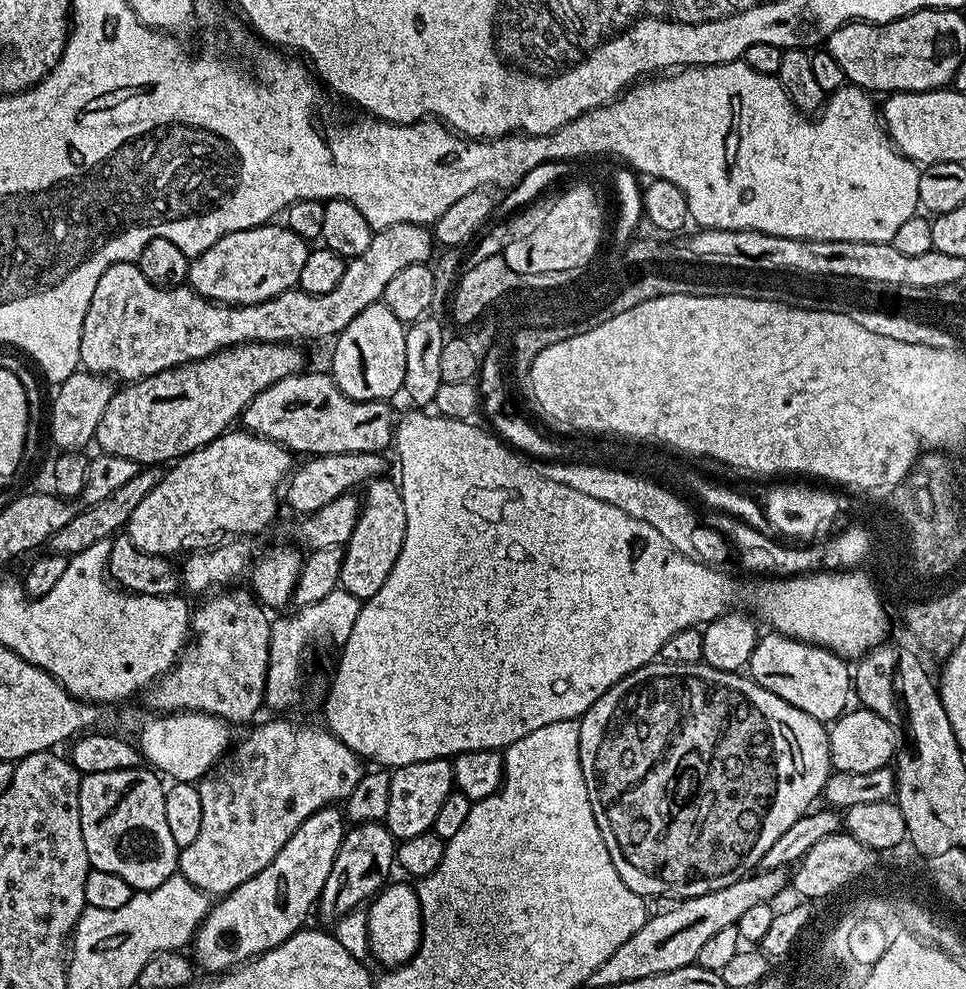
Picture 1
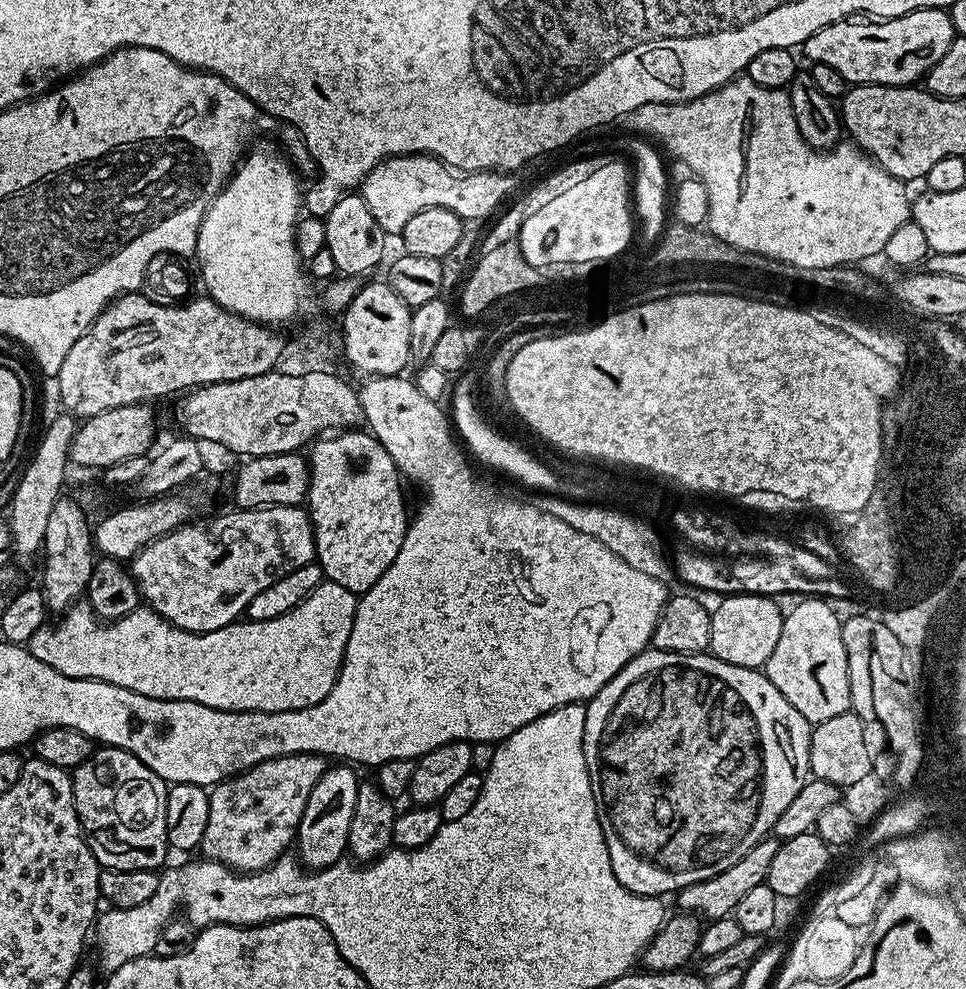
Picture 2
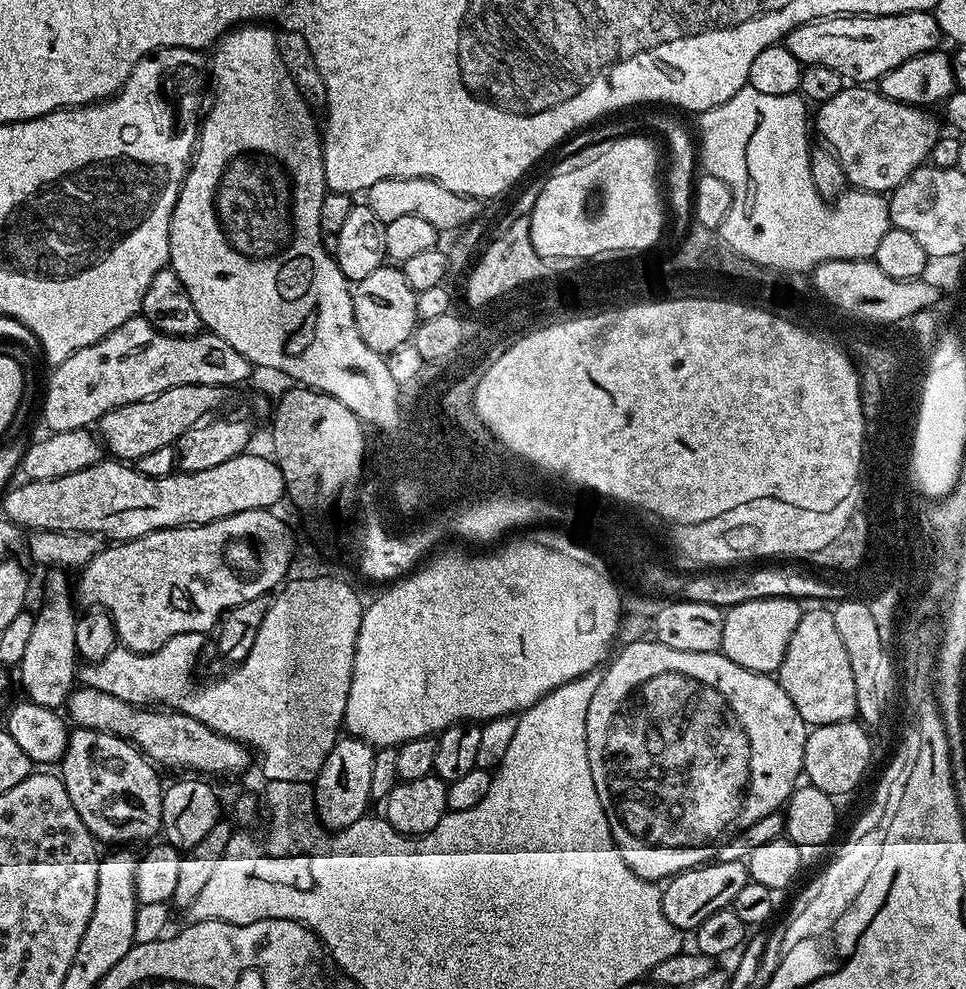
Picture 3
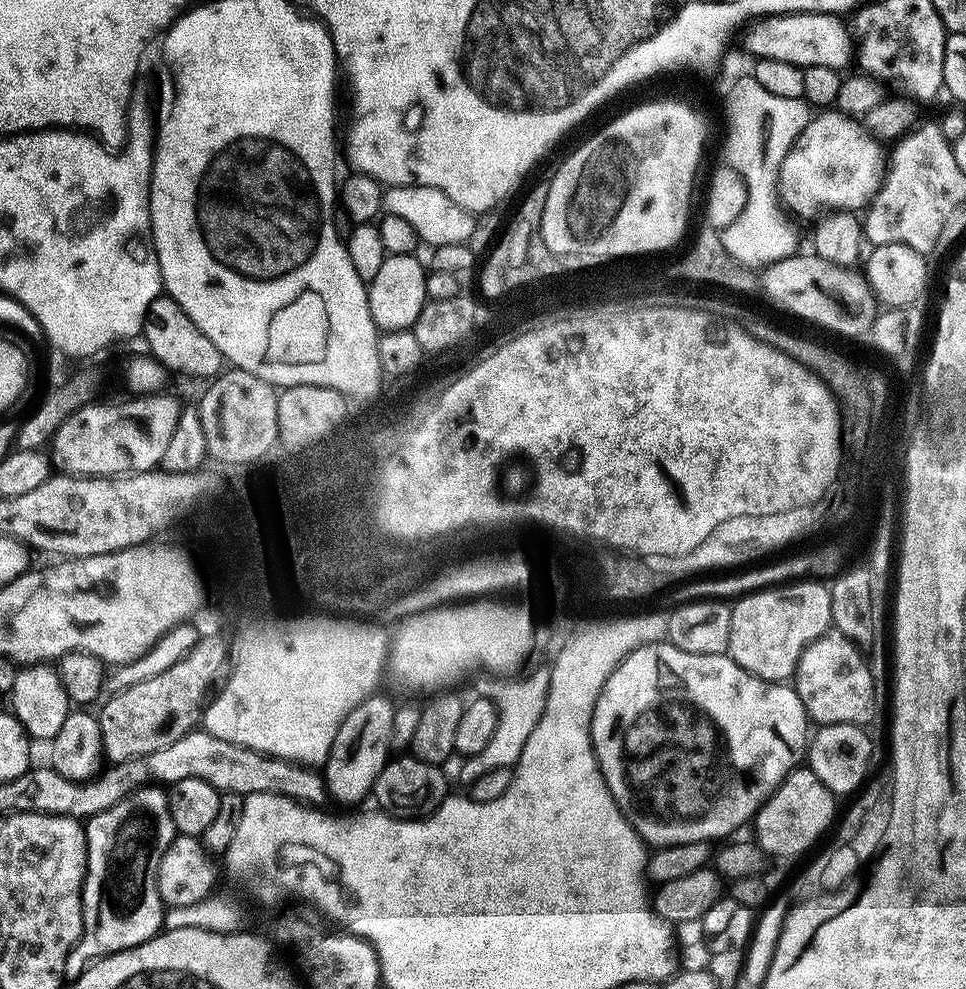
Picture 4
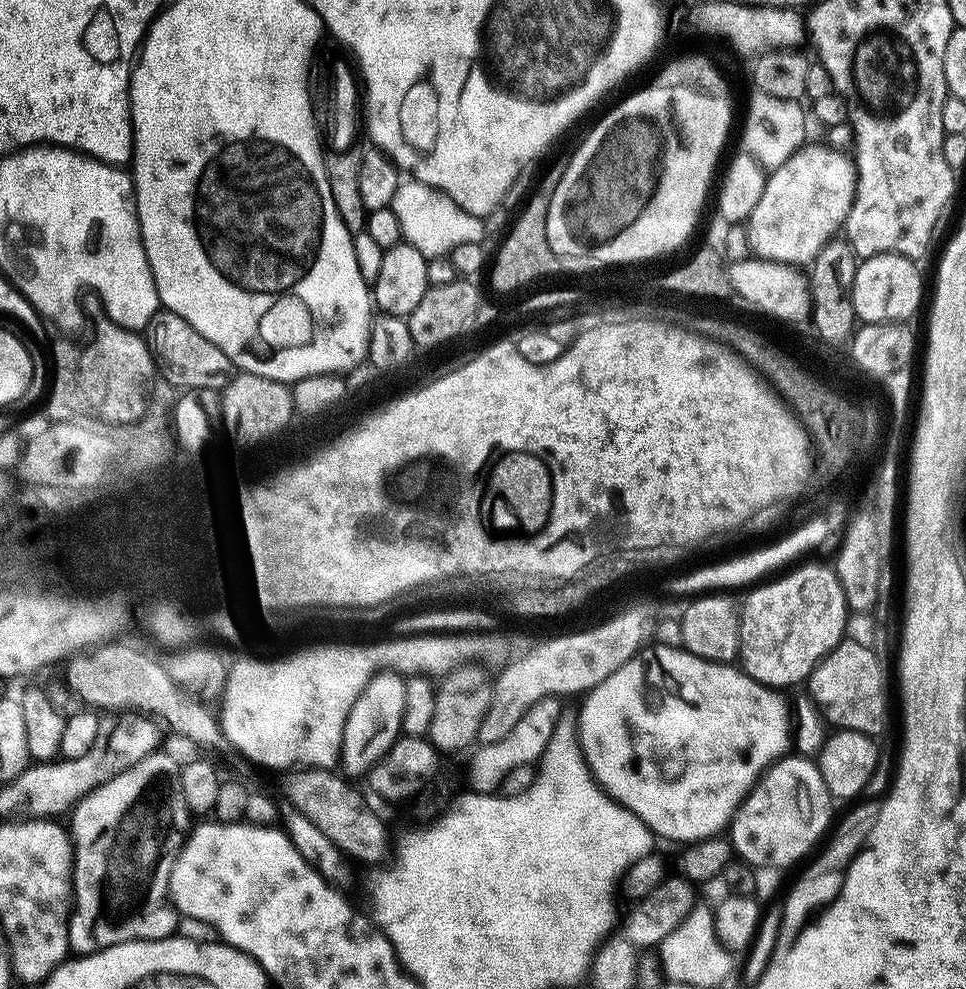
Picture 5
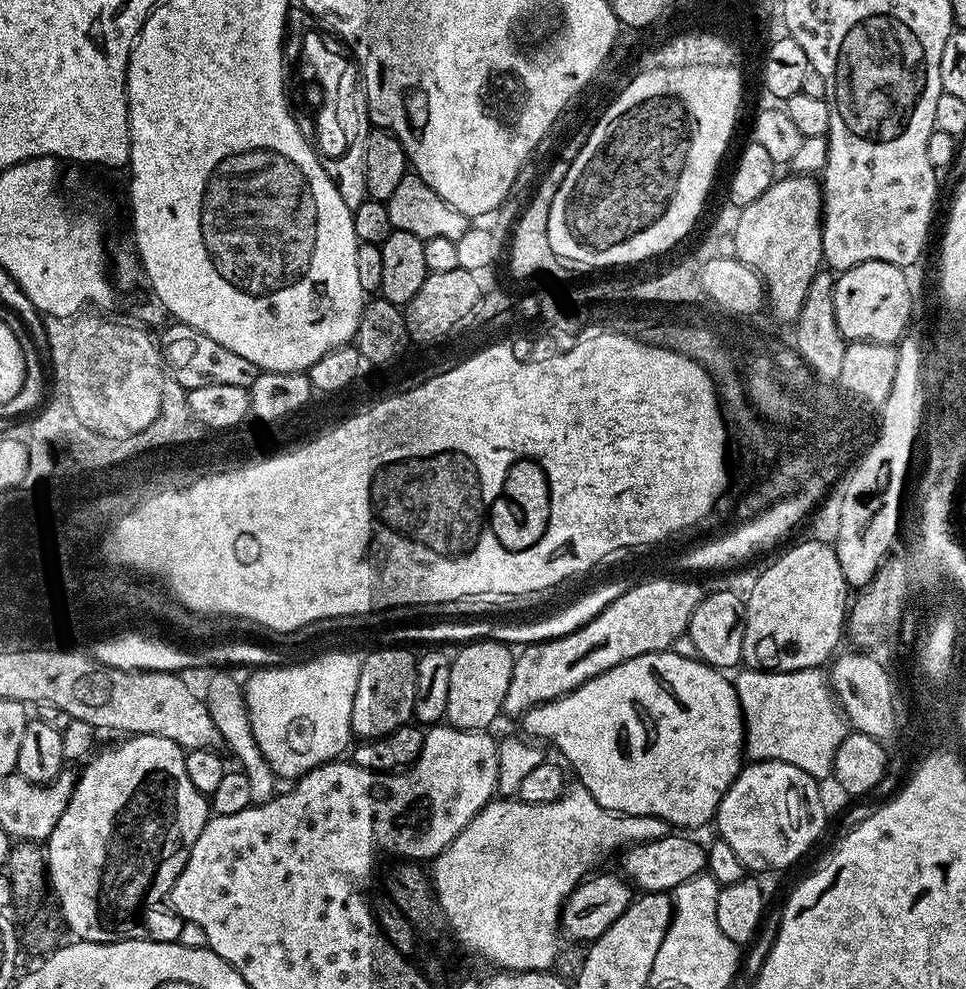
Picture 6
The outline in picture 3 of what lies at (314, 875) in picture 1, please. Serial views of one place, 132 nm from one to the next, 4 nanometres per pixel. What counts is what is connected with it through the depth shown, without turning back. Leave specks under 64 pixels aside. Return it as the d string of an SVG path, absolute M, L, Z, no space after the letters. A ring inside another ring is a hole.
M350 735L337 739L336 745L328 751L326 762L314 781L316 815L325 829L339 830L354 826L354 822L358 822L358 818L369 811L368 804L372 800L370 778L375 757L376 752L371 744Z

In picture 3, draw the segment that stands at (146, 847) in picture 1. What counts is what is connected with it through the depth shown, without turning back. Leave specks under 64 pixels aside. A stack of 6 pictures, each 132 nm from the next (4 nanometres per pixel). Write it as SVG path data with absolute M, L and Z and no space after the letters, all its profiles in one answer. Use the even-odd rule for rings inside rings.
M79 726L69 731L66 754L58 765L58 775L64 781L66 794L70 794L70 802L74 802L74 810L78 810L78 818L82 818L90 834L95 836L101 845L116 844L112 846L140 844L143 840L155 841L161 835L164 788L156 777L155 770L157 771L148 757L136 745L128 743L120 736L111 736L108 732Z

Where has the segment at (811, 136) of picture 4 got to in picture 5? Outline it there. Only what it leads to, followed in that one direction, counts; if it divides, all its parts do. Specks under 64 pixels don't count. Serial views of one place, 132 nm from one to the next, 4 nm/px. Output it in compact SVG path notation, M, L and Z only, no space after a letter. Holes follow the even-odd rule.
M827 143L821 144L808 144L795 149L792 156L786 158L781 164L775 165L771 169L770 175L764 181L764 189L762 190L762 198L758 198L758 206L754 206L754 210L748 216L746 226L749 233L750 248L759 259L762 260L777 260L779 264L790 264L793 266L808 266L815 260L816 255L822 250L822 246L827 244L829 240L833 239L843 229L844 221L848 219L852 203L856 197L856 183L858 181L858 168L852 160L848 157L847 151L829 146Z

